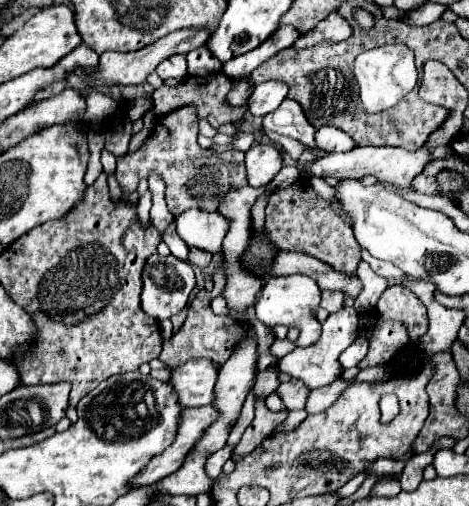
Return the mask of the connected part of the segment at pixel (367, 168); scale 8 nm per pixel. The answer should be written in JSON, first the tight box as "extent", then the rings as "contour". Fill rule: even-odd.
{"extent":[303,146,451,188],"contour":[[[363,146],[363,148],[355,148],[355,150],[349,150],[347,154],[329,154],[325,158],[317,158],[313,162],[303,162],[303,172],[311,174],[311,176],[317,176],[317,178],[337,178],[337,180],[343,180],[343,178],[363,178],[367,174],[373,174],[377,176],[379,180],[387,180],[399,188],[409,188],[411,186],[411,178],[415,174],[419,174],[427,162],[435,160],[435,158],[445,158],[447,154],[451,152],[449,146],[441,146],[441,148],[419,148],[415,152],[407,152],[403,148],[375,148],[375,146]]]}

